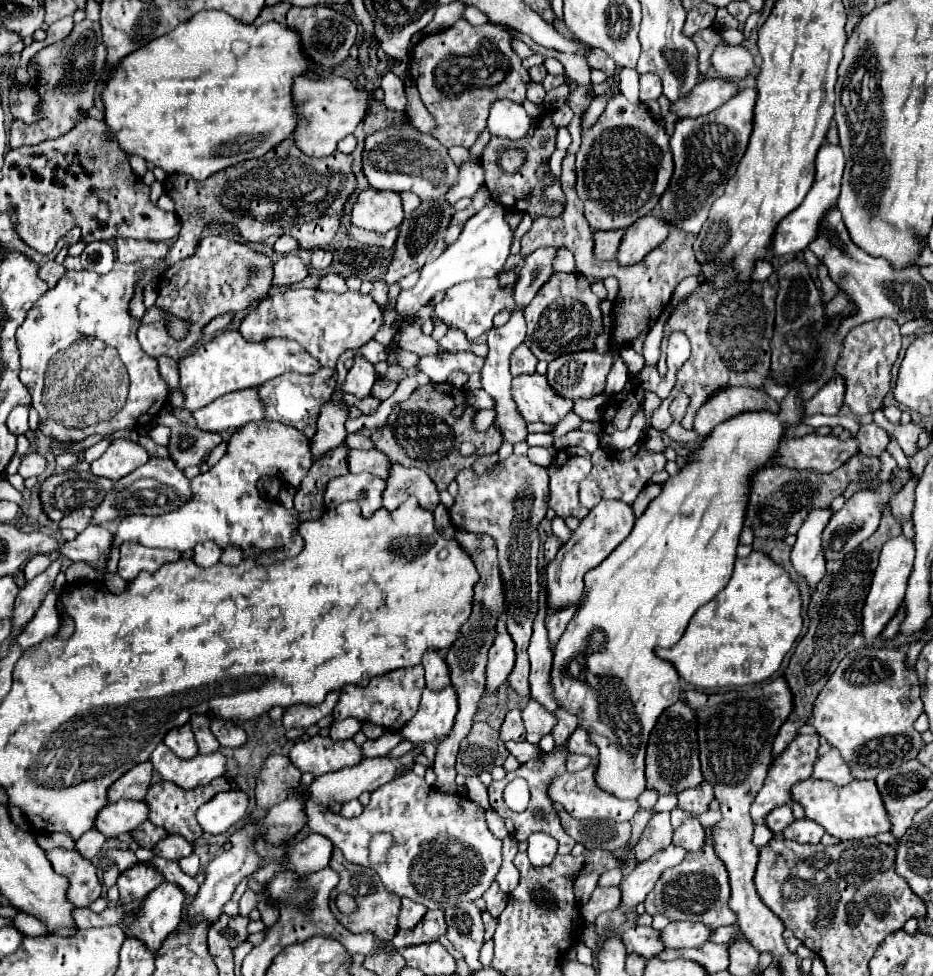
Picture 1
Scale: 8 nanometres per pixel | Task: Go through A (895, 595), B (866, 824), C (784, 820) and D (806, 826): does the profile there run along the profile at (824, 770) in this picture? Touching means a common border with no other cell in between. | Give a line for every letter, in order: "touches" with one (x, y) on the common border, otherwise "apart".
A: apart
B: touches (832, 782)
C: apart
D: apart

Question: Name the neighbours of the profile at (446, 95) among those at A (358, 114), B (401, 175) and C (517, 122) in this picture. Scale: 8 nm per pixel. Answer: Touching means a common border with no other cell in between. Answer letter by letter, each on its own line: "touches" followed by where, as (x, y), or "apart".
A: apart
B: touches (439, 141)
C: touches (500, 99)

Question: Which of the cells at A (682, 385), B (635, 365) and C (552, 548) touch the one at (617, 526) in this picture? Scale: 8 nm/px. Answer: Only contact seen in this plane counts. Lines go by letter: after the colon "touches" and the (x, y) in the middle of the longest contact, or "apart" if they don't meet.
A: apart
B: apart
C: touches (556, 553)

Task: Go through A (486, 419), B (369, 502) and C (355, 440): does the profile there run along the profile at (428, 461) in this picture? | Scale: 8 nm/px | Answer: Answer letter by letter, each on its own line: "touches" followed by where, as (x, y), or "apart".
A: touches (474, 428)
B: apart
C: touches (371, 440)

